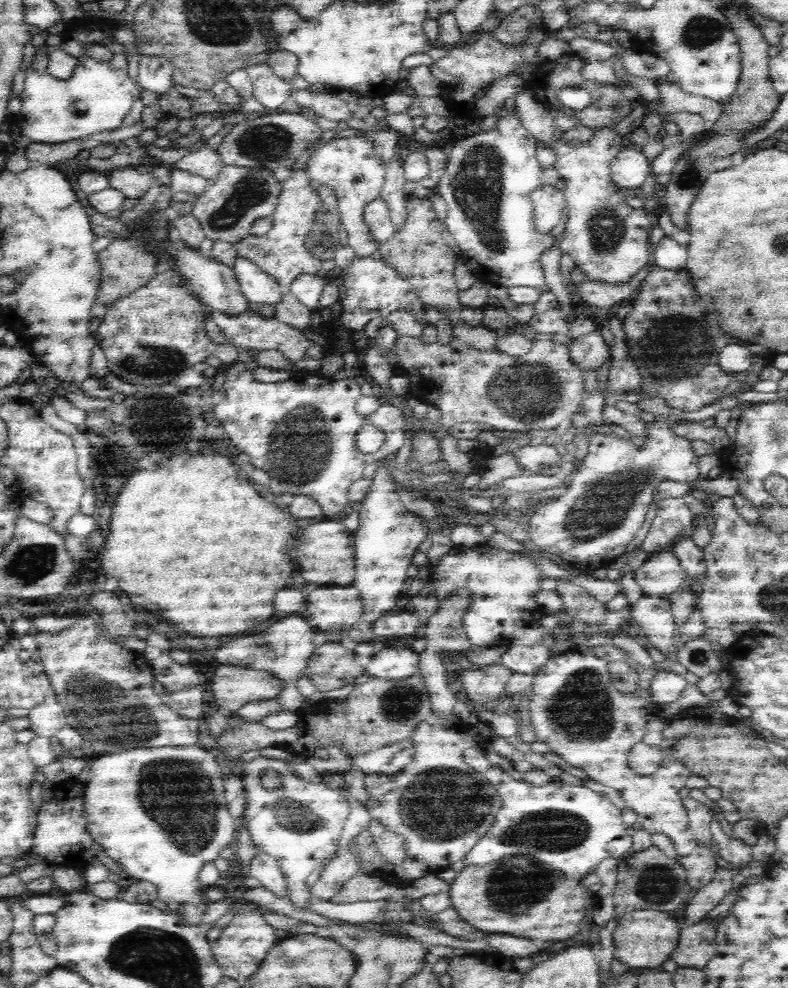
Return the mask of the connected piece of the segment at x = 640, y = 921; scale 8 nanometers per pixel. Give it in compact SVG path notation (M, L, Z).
M646 909L632 911L619 916L614 932L614 959L638 972L661 970L662 964L670 959L676 949L681 927L679 922L665 912Z

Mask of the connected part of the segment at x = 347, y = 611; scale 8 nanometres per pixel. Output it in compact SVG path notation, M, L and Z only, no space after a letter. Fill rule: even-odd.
M354 586L316 588L308 594L310 624L318 630L350 630L362 618L362 600Z

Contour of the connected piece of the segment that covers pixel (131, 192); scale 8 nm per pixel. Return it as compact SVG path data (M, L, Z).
M134 166L107 173L109 188L118 190L127 199L141 198L152 186L152 173L140 174Z

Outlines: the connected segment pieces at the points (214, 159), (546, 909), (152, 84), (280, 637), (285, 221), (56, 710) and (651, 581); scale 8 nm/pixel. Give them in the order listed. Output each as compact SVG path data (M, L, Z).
M207 145L196 149L176 163L178 169L206 180L216 179L222 172L223 165L219 152Z
M507 856L485 866L465 867L449 887L451 906L456 909L462 920L482 933L512 934L522 938L539 940L566 940L573 937L586 915L584 906L584 888L580 880L568 880L568 877L546 866L533 856Z
M141 55L137 82L152 94L164 94L173 88L173 66L162 56Z
M286 616L278 622L274 622L264 634L248 634L248 636L236 638L236 640L220 646L214 652L214 658L222 664L246 666L256 670L267 670L275 674L283 682L282 692L276 699L286 710L295 712L308 702L298 693L296 680L300 676L300 670L305 668L312 656L314 650L312 634L314 634L314 630L310 628L310 624L306 620L302 620L300 616Z
M304 166L292 168L289 179L281 185L278 204L274 212L270 214L272 228L263 236L254 234L234 243L237 257L248 259L287 291L297 276L315 275L318 270L322 269L322 260L316 258L305 245L320 211L323 213L325 208L323 208L319 192L308 183Z
M48 687L44 702L27 715L29 727L35 736L52 738L65 725L65 716L62 706L58 703L54 689Z
M670 550L653 555L633 574L644 596L663 599L668 599L680 584L688 580L686 571Z

